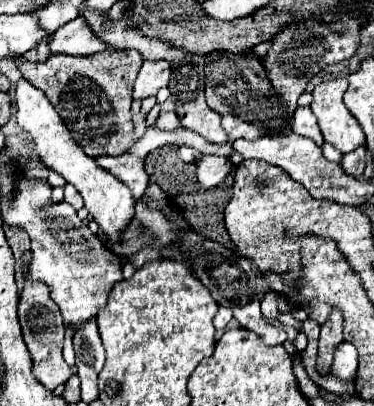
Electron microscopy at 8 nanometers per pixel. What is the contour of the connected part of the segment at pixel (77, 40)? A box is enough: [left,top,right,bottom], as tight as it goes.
[49,17,107,55]

